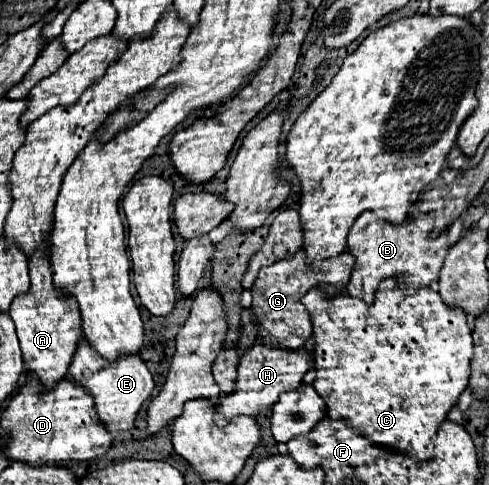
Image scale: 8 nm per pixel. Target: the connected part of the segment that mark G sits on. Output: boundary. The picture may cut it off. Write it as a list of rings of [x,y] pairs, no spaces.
[[[298,251],[292,259],[278,261],[270,267],[262,267],[258,273],[258,279],[254,281],[252,291],[252,315],[254,323],[258,325],[258,337],[256,341],[266,347],[278,347],[278,349],[300,349],[306,345],[306,341],[312,335],[310,315],[306,307],[300,303],[300,299],[310,291],[312,287],[322,287],[326,291],[326,297],[338,295],[346,283],[350,281],[354,259],[346,251],[338,257],[314,261],[314,265],[308,265],[304,259],[304,251]]]

